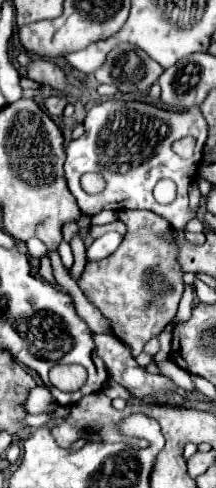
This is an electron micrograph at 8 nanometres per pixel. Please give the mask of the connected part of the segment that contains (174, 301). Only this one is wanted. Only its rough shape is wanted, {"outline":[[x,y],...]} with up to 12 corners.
{"outline":[[119,211],[123,243],[77,283],[137,357],[183,295],[167,219]]}

